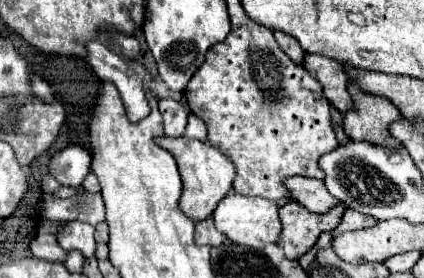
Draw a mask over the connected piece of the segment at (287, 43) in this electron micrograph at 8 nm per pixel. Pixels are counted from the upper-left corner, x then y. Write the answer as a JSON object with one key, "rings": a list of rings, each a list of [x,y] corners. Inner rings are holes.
{"rings":[[[274,32],[274,36],[276,36],[278,46],[290,56],[290,60],[294,60],[296,64],[302,64],[302,60],[304,60],[304,50],[302,50],[302,46],[298,44],[298,40],[294,40],[294,36],[288,36],[288,34],[284,34],[284,32]]]}

